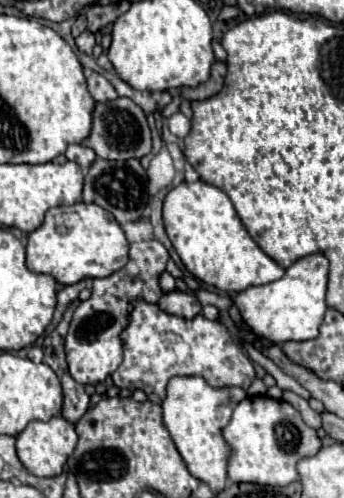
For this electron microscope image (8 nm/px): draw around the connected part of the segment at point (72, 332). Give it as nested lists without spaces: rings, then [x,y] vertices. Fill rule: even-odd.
[[[140,241],[130,243],[130,259],[126,267],[110,277],[94,279],[92,297],[82,301],[72,317],[68,335],[66,335],[66,359],[68,371],[76,383],[96,385],[112,375],[122,363],[122,341],[120,333],[130,323],[130,313],[138,299],[146,303],[158,303],[162,289],[158,285],[160,275],[166,271],[170,255],[160,241]]]

